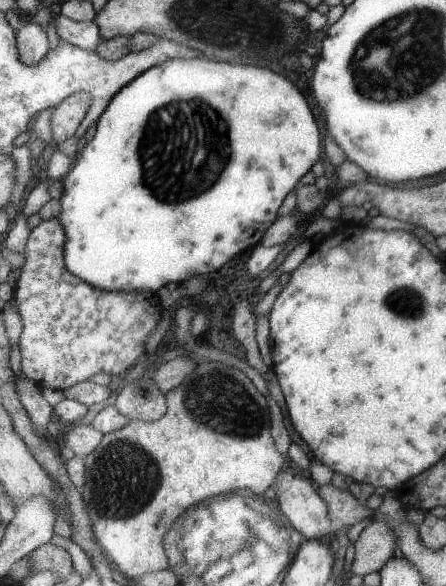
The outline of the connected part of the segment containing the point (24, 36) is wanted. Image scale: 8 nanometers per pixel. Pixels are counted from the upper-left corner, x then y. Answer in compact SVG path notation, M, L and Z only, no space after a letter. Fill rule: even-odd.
M25 21L19 32L19 47L21 48L22 58L27 65L40 64L52 50L50 34L42 24Z

